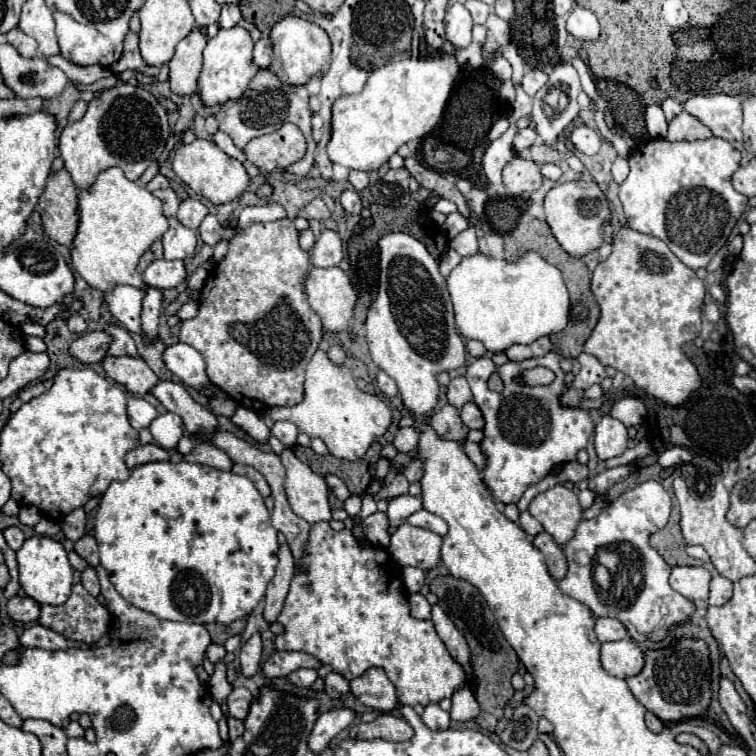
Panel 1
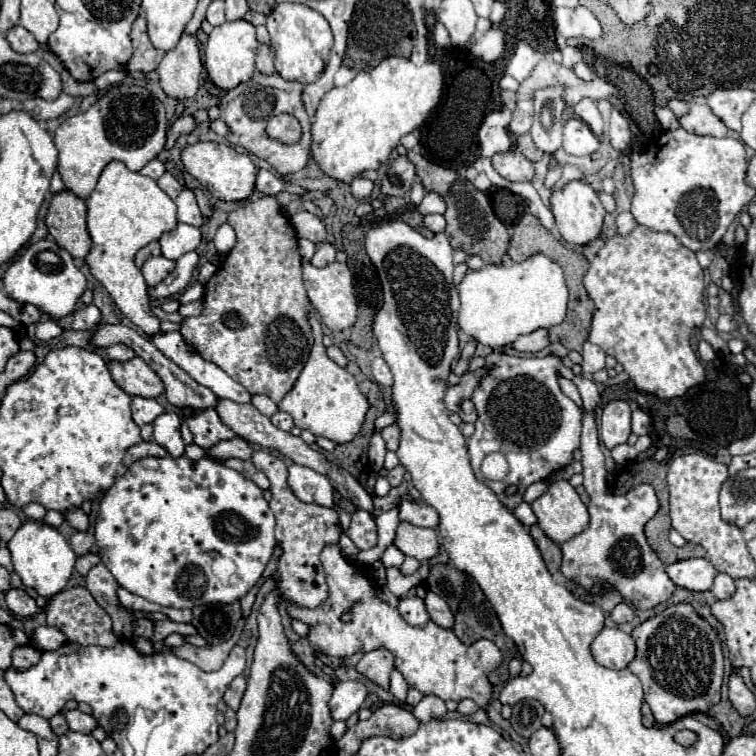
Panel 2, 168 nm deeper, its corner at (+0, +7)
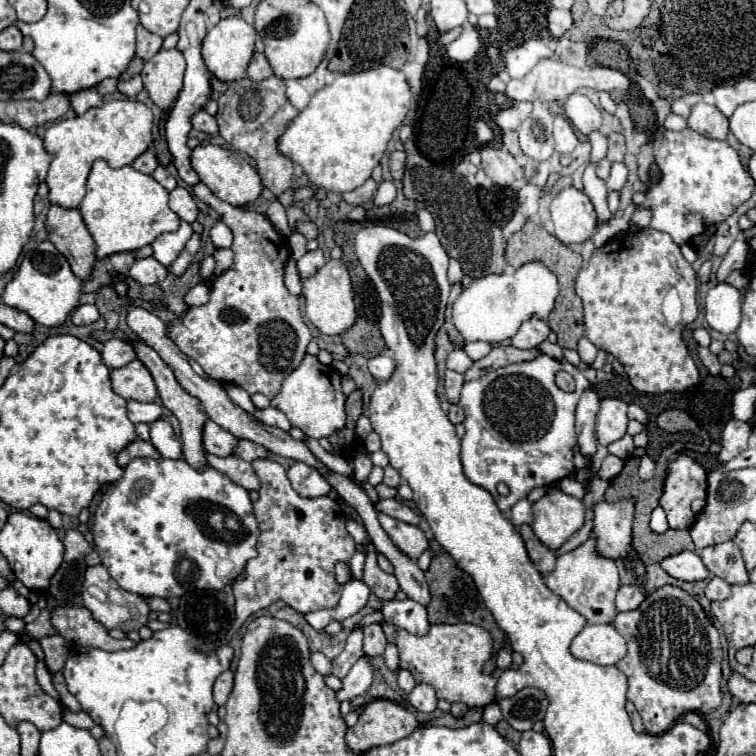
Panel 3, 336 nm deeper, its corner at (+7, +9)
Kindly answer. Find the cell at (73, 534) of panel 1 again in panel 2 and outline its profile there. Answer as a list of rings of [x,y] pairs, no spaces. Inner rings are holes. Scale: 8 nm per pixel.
[[[81,509],[67,511],[67,513],[65,513],[65,519],[67,519],[77,531],[87,531],[87,529],[89,529],[89,519],[87,519],[87,515],[85,515]]]

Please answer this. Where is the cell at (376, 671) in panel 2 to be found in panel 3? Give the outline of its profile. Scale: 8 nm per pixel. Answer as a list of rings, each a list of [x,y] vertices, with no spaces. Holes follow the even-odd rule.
[[[372,623],[368,627],[364,627],[364,655],[366,657],[380,657],[384,655],[384,649],[386,649],[386,637],[384,637],[384,631],[378,623]]]

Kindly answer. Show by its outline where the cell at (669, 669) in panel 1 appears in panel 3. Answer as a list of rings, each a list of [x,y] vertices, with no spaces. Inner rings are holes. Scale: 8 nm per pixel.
[[[664,585],[638,609],[618,613],[614,627],[628,641],[628,653],[616,667],[628,677],[628,699],[636,705],[648,733],[668,731],[688,711],[704,715],[720,707],[720,635],[692,595]]]

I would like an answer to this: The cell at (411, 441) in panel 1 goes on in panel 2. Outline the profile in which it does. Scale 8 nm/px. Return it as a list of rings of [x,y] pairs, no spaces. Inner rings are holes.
[[[395,425],[385,427],[381,431],[381,437],[385,439],[385,445],[387,445],[389,451],[397,451],[397,447],[399,447],[399,427],[395,427]]]

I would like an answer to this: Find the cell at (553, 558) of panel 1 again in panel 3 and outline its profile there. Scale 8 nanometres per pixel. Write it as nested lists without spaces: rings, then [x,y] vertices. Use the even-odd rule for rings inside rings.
[[[522,525],[522,527],[520,527],[520,535],[522,535],[524,543],[526,543],[528,555],[530,555],[532,563],[536,565],[536,569],[538,569],[542,575],[548,575],[548,573],[554,569],[554,563],[556,563],[554,551],[550,551],[546,545],[540,543],[540,539],[534,535],[534,531],[532,531],[530,525]]]

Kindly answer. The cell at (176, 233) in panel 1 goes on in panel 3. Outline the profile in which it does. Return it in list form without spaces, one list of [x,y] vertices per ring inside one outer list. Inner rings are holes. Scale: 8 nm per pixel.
[[[182,221],[180,227],[178,227],[178,231],[174,231],[174,233],[164,233],[164,235],[160,235],[160,237],[152,243],[154,257],[156,257],[164,267],[168,267],[168,265],[176,259],[176,255],[184,249],[184,245],[186,245],[186,241],[188,241],[190,237],[192,237],[192,229],[190,229],[190,225],[188,225],[186,221]]]

